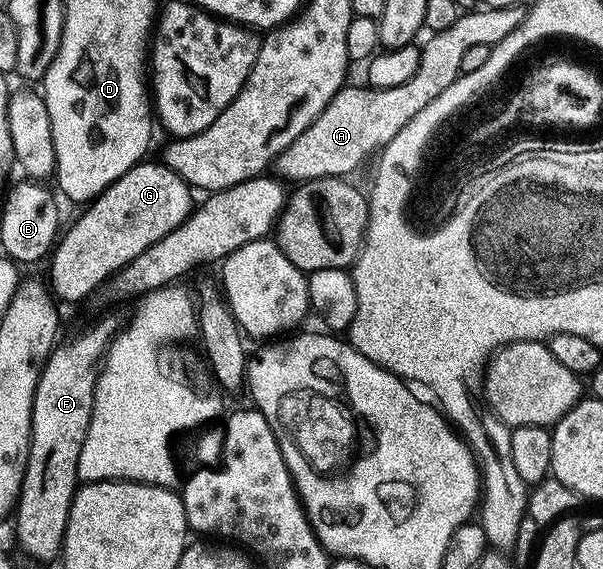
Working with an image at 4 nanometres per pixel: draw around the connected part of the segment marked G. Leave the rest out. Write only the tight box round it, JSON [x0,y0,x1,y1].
[51,163,195,305]

